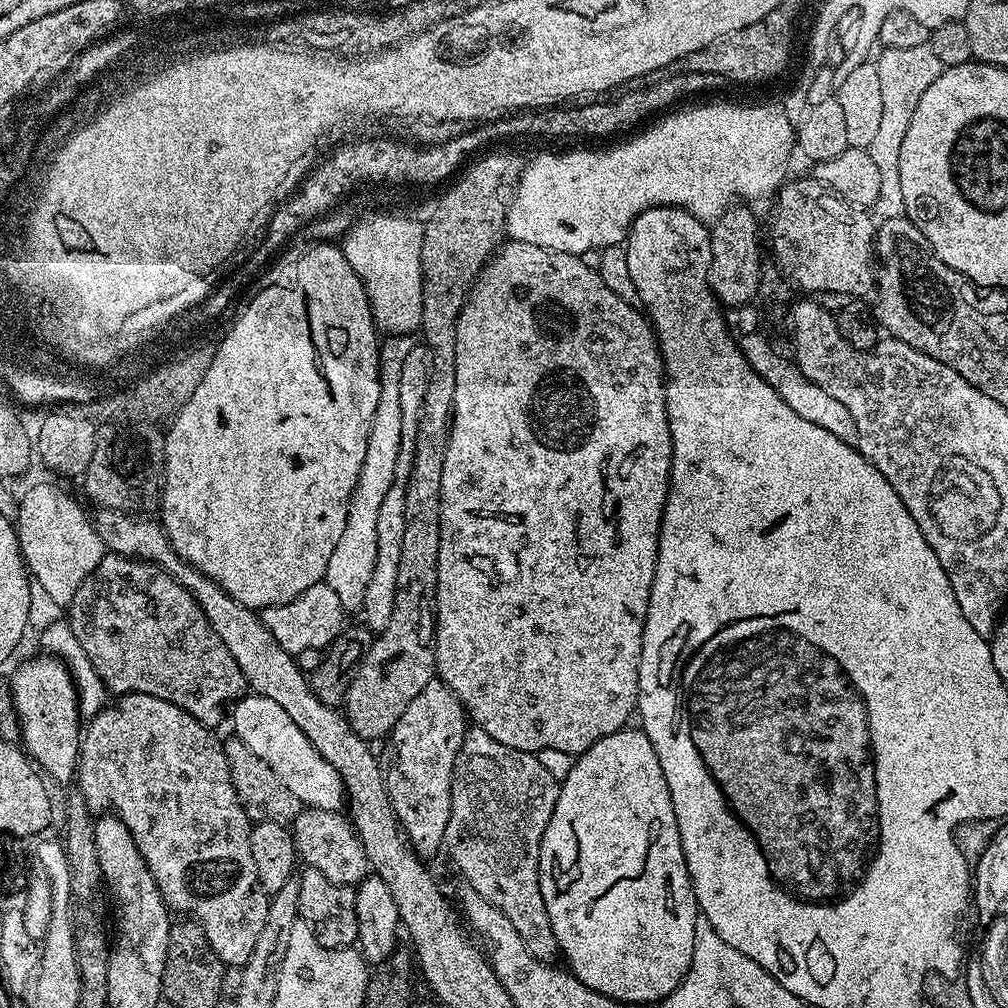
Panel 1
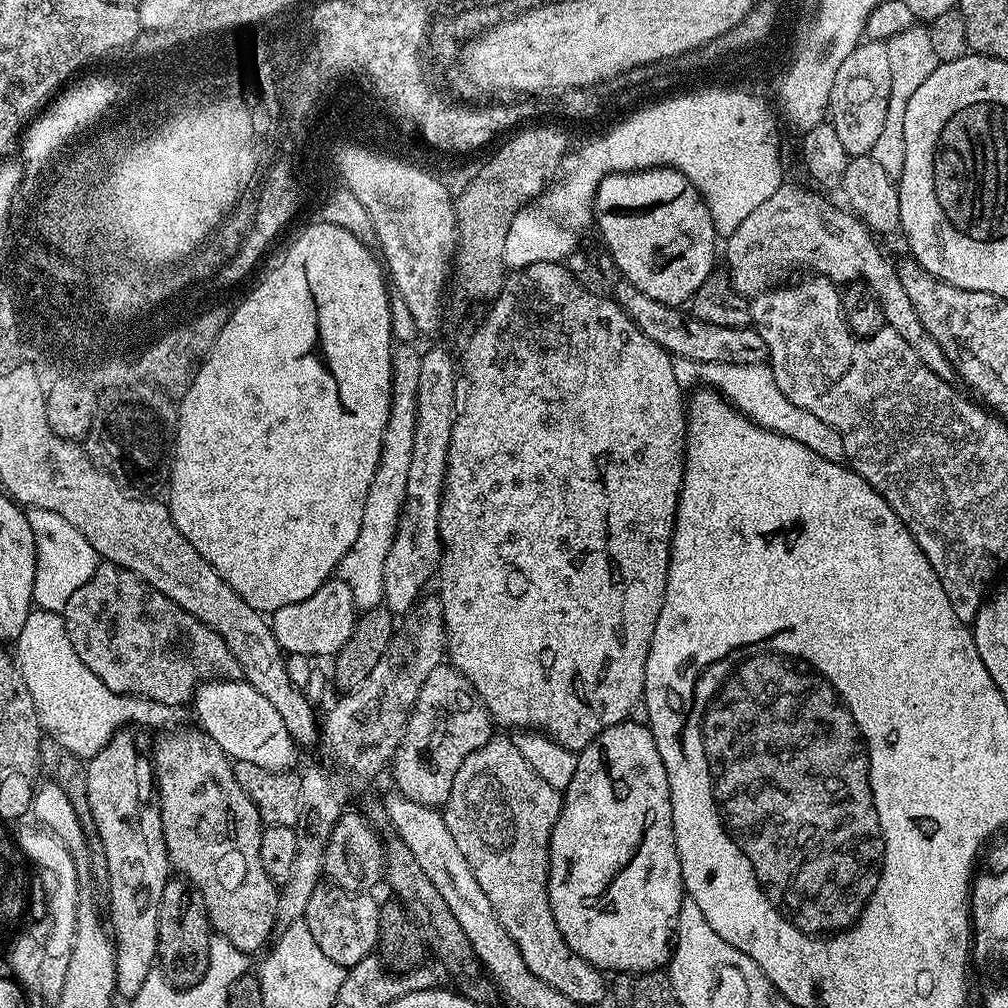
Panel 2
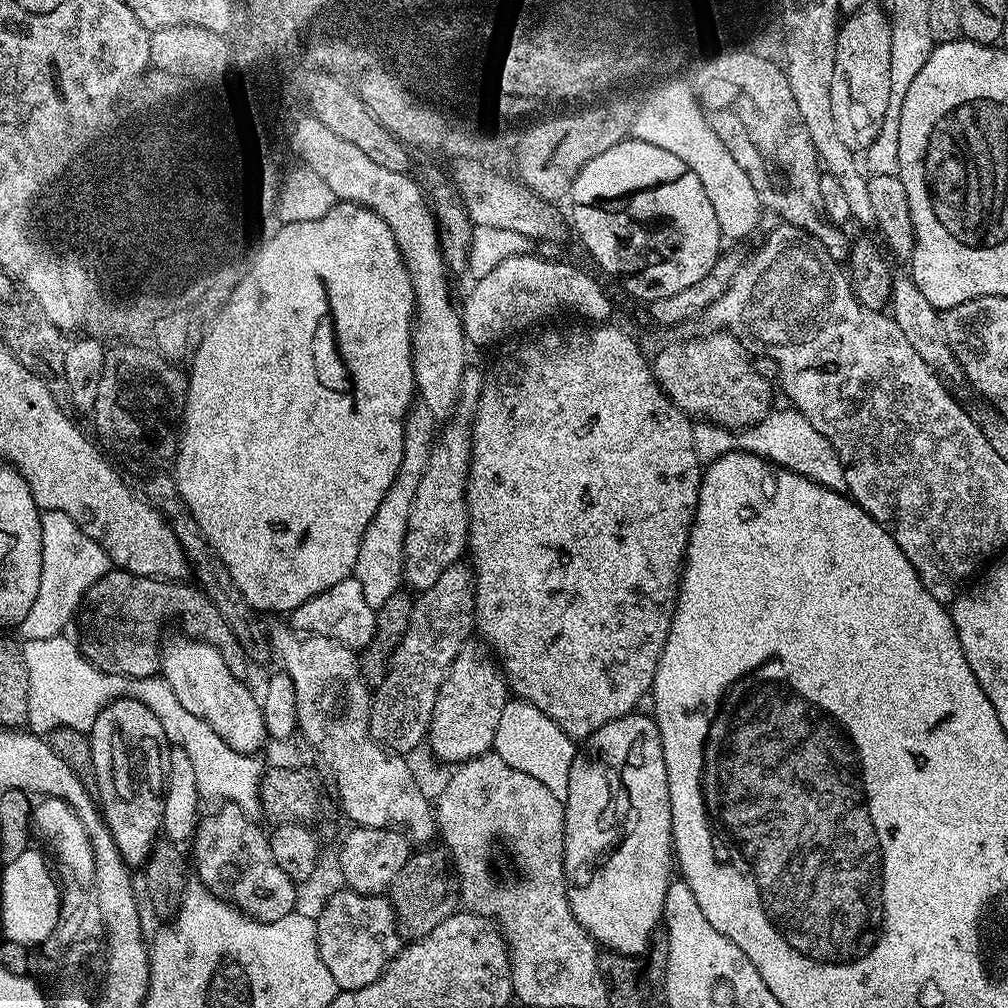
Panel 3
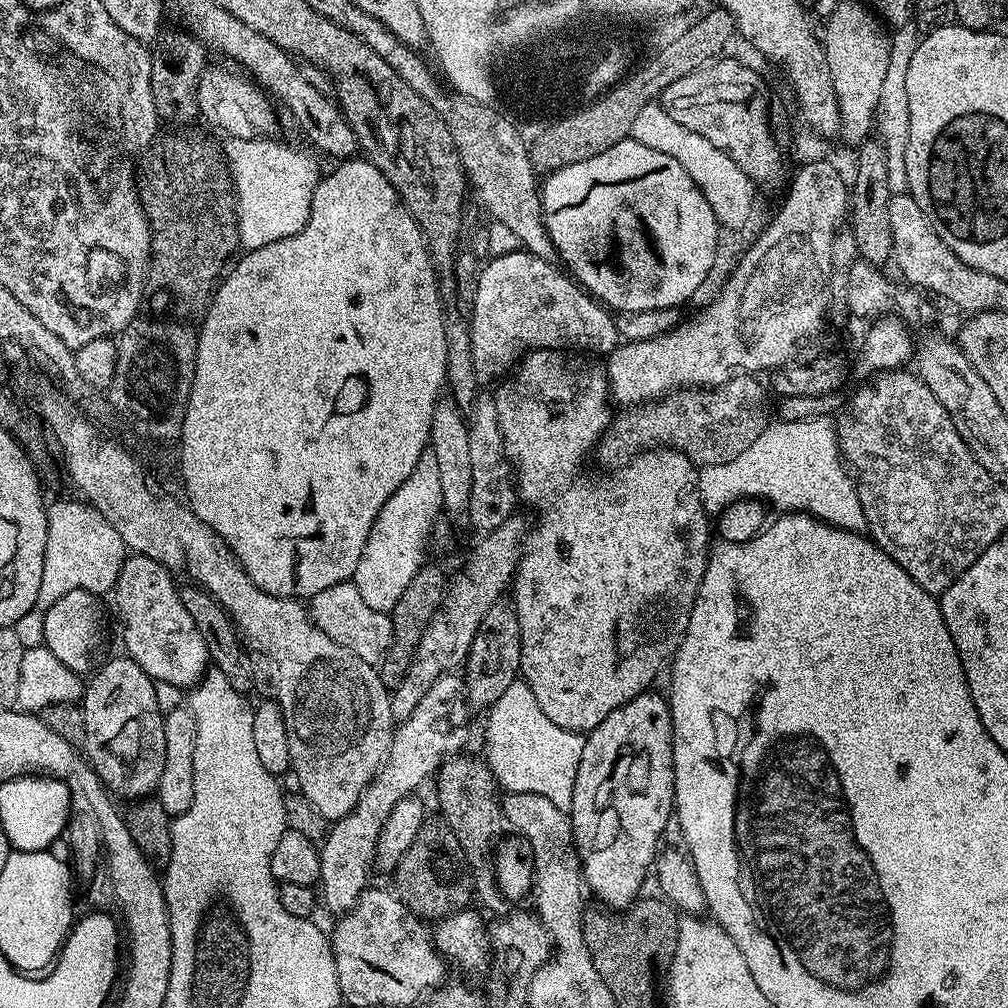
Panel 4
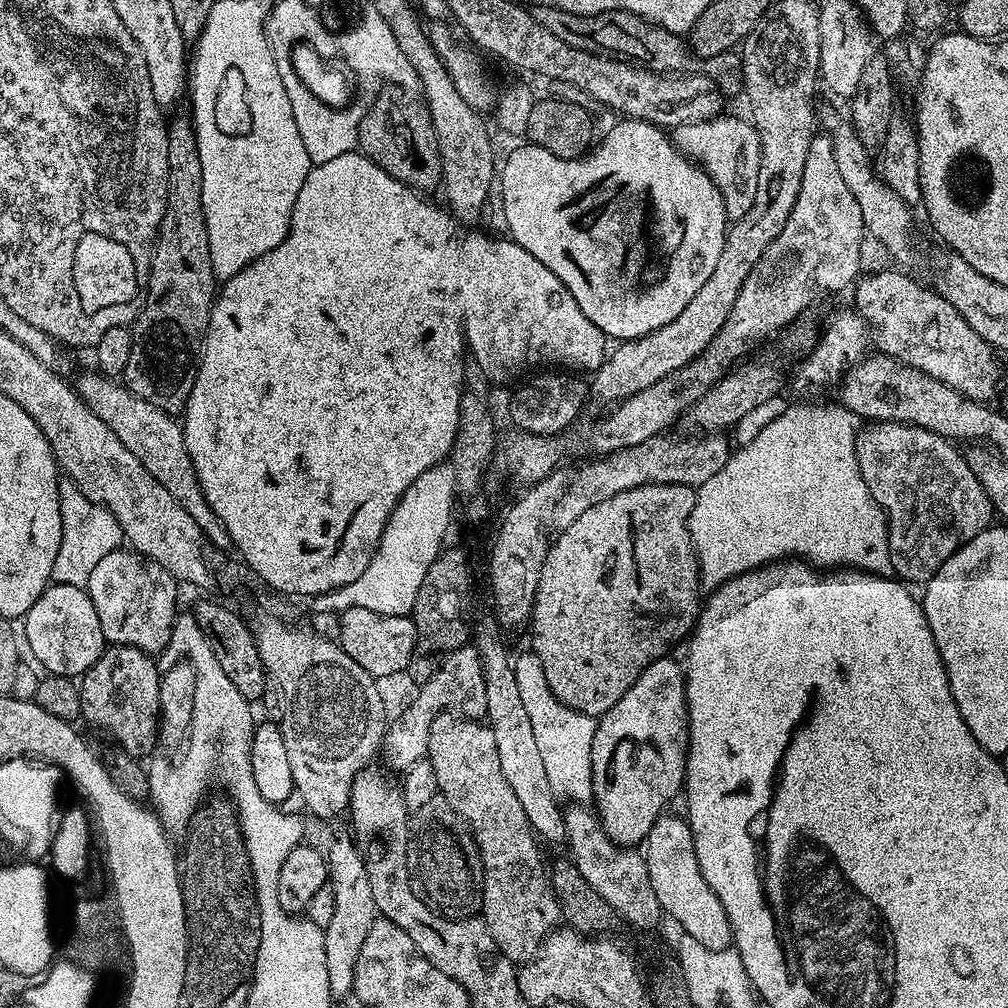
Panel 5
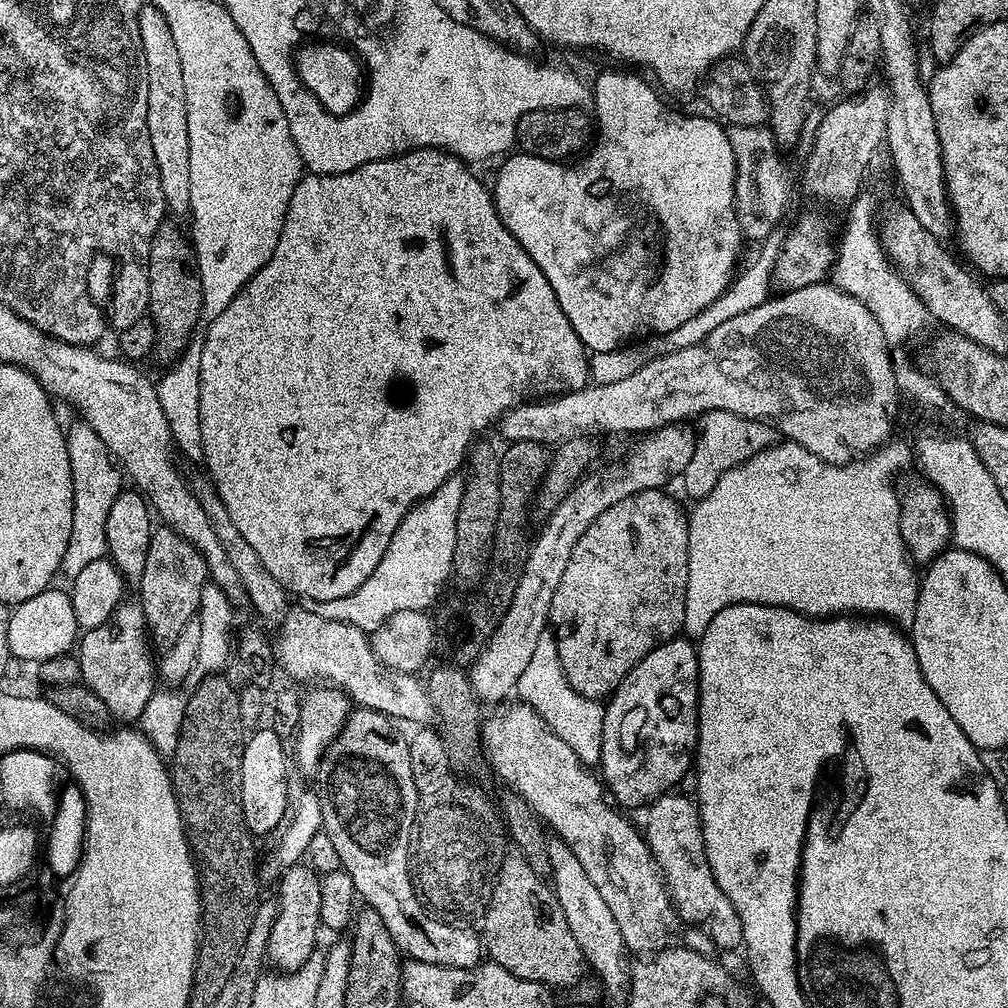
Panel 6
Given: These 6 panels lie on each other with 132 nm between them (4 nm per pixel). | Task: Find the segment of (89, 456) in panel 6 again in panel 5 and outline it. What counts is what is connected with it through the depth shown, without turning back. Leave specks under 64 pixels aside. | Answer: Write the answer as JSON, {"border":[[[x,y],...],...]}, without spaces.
{"border":[[[61,479],[58,498],[62,514],[62,546],[58,546],[58,558],[54,558],[52,580],[58,584],[83,588],[90,582],[94,566],[98,566],[106,554],[121,547],[120,527],[114,514],[110,514],[110,510],[106,510],[102,504],[90,502],[90,498],[78,490],[73,480]]]}

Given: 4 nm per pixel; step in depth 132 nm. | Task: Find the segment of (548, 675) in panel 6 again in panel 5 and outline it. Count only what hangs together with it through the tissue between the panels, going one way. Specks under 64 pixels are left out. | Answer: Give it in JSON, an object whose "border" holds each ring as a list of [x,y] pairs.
{"border":[[[525,650],[515,657],[512,669],[518,682],[518,691],[530,718],[530,726],[534,730],[534,738],[538,742],[538,750],[542,754],[542,762],[546,765],[546,778],[550,778],[550,786],[558,798],[569,796],[576,806],[588,806],[593,803],[594,778],[592,777],[592,747],[596,733],[597,717],[587,716],[554,698],[550,690],[550,682],[546,682],[546,670],[542,670],[542,662],[535,652]]]}

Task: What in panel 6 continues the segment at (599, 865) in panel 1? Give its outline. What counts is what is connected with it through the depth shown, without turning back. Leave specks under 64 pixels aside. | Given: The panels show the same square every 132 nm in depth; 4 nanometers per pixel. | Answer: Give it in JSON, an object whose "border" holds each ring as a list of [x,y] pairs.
{"border":[[[688,638],[659,644],[642,658],[642,662],[638,662],[638,666],[634,666],[634,670],[630,670],[630,674],[626,674],[626,678],[622,678],[604,710],[602,754],[598,765],[599,771],[604,771],[603,783],[617,805],[625,804],[628,808],[636,808],[639,804],[648,806],[664,793],[671,793],[682,776],[693,767],[699,701],[700,654],[697,645]]]}

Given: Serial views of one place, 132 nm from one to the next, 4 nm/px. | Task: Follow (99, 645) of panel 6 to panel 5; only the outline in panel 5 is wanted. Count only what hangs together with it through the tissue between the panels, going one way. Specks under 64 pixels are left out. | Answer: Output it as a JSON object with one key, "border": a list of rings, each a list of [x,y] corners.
{"border":[[[113,644],[105,647],[104,653],[94,662],[89,672],[85,672],[79,681],[80,711],[83,719],[89,720],[96,728],[109,732],[111,739],[121,744],[132,756],[143,757],[143,752],[151,753],[152,747],[157,747],[157,727],[160,718],[159,712],[159,684],[161,669],[156,669],[156,664],[149,653],[138,650],[129,644]]]}

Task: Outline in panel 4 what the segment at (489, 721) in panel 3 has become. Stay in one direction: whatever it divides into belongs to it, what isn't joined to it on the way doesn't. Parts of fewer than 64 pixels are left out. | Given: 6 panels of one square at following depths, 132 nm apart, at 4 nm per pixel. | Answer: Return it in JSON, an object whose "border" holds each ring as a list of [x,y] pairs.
{"border":[[[497,602],[486,610],[486,618],[482,618],[478,634],[468,651],[468,658],[462,665],[462,675],[464,677],[464,691],[466,699],[473,709],[481,708],[487,710],[491,708],[493,702],[502,698],[502,690],[506,690],[520,676],[520,631],[518,630],[518,618],[515,607],[511,603]]]}

